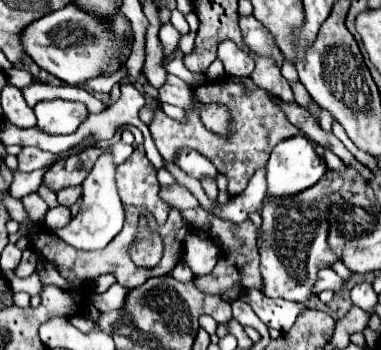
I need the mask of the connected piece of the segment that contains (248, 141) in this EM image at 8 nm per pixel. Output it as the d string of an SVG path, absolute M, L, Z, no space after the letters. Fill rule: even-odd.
M243 79L243 83L209 81L209 83L195 89L195 99L199 103L223 103L223 105L229 107L229 111L233 115L233 129L231 129L229 137L219 137L219 135L207 131L203 127L203 123L199 121L199 115L195 111L187 113L187 123L177 123L177 121L169 119L159 109L153 115L149 131L151 131L153 141L155 141L163 159L173 161L175 155L183 147L191 147L191 149L203 153L207 159L211 159L213 165L217 167L217 171L221 171L229 177L229 193L231 195L239 195L247 187L255 169L263 167L267 163L271 149L281 139L287 139L287 137L293 137L293 135L301 133L295 125L291 125L287 121L285 113L273 103L273 99L267 97L267 93L263 89L259 89L251 79ZM245 89L249 89L251 93L245 95Z

